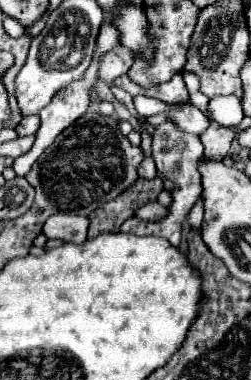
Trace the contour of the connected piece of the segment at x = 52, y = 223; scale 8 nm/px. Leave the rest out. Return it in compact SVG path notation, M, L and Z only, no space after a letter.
M56 213L46 223L42 233L48 239L62 239L66 243L84 243L88 231L88 217L70 215L70 213Z

